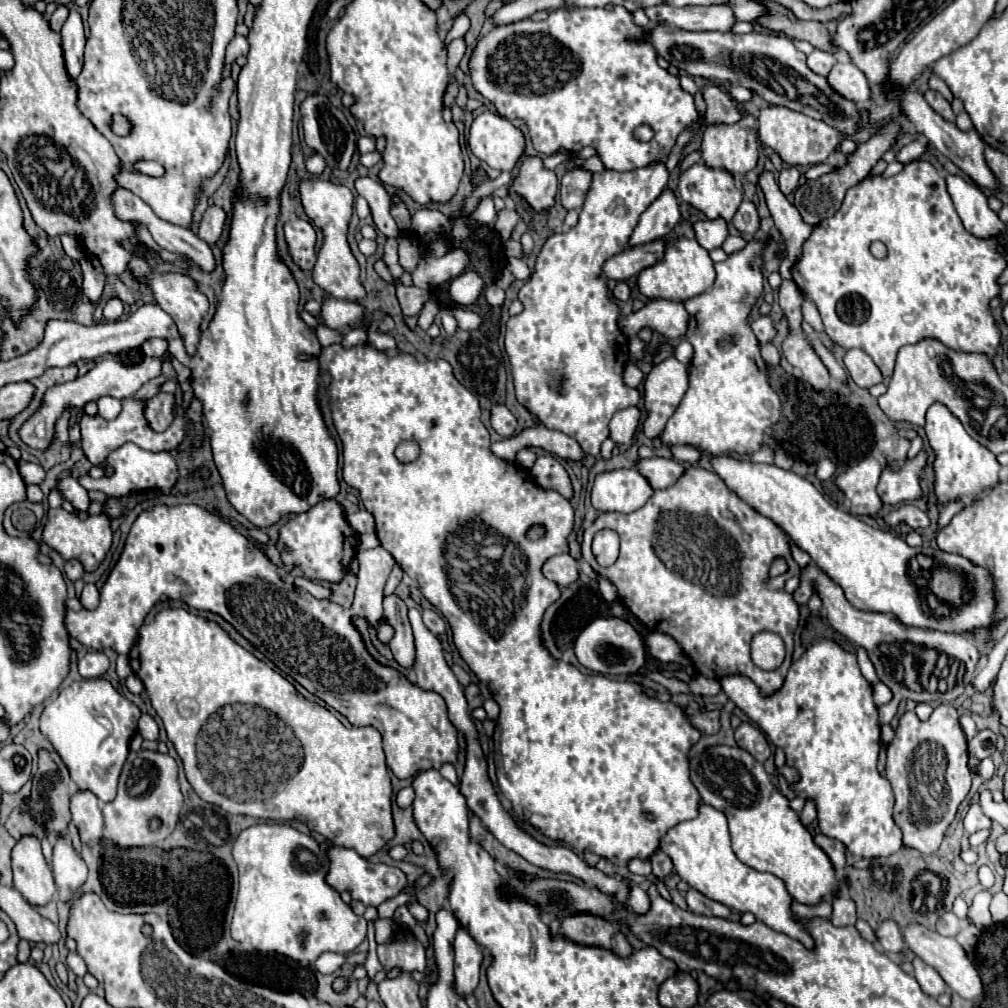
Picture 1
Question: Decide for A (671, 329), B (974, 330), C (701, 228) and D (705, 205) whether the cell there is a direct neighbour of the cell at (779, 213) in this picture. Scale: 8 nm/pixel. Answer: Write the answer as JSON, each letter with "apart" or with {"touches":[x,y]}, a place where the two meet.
{"A":"apart","B":{"touches":[803,244]},"C":"apart","D":"apart"}

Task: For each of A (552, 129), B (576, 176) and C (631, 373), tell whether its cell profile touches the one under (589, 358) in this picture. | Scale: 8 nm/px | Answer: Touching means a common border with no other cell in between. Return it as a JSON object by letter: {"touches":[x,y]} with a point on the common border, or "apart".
{"A":{"touches":[633,169]},"B":{"touches":[587,192]},"C":{"touches":[623,378]}}

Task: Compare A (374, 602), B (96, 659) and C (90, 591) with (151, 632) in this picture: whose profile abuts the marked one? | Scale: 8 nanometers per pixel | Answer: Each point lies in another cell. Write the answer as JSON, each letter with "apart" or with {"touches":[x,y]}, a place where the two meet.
{"A":{"touches":[381,739]},"B":"apart","C":"apart"}

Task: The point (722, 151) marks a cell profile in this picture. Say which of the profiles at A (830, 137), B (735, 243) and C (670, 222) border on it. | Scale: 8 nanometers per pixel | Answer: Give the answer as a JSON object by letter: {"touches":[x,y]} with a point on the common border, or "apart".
{"A":{"touches":[756,129]},"B":"apart","C":"apart"}

